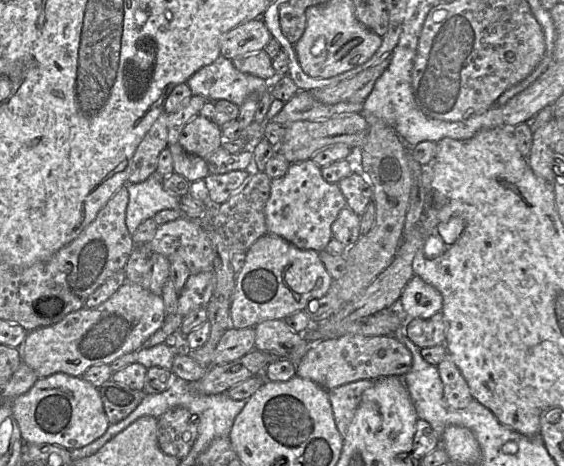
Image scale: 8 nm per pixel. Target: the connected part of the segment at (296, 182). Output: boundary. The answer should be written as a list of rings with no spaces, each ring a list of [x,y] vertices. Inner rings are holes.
[[[306,160],[290,164],[283,177],[271,180],[270,197],[265,206],[267,234],[278,235],[302,250],[325,251],[326,246],[333,239],[332,224],[347,203],[338,184],[326,182],[321,169],[312,160]]]

